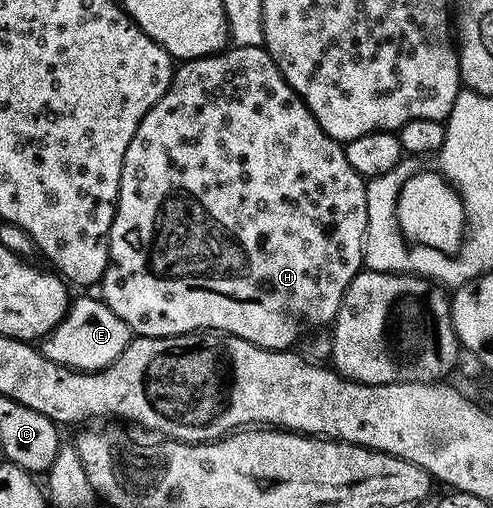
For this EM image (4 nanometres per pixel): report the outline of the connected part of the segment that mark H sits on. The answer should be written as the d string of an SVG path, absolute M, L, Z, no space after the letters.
M233 45L217 54L181 61L175 67L172 83L168 86L168 91L162 96L162 100L158 100L158 104L154 104L154 108L150 108L150 112L146 112L146 116L142 116L142 120L134 132L134 140L130 140L130 148L126 148L126 156L122 164L120 195L116 197L116 215L112 221L110 236L108 237L108 267L102 279L102 287L104 286L102 301L113 310L119 320L125 321L133 335L141 338L173 338L175 334L219 332L221 334L233 334L250 344L261 346L264 350L286 350L295 347L294 344L300 337L303 339L305 336L311 335L317 328L324 328L335 322L336 313L342 304L342 296L346 292L350 280L354 280L354 276L360 273L364 266L364 238L366 235L368 235L368 188L366 180L358 172L354 172L354 168L350 168L350 160L346 160L343 145L334 141L318 124L318 120L314 120L310 108L306 108L306 104L300 99L298 92L294 92L294 88L290 88L290 84L284 79L278 68L278 64L274 64L274 60L263 46Z

